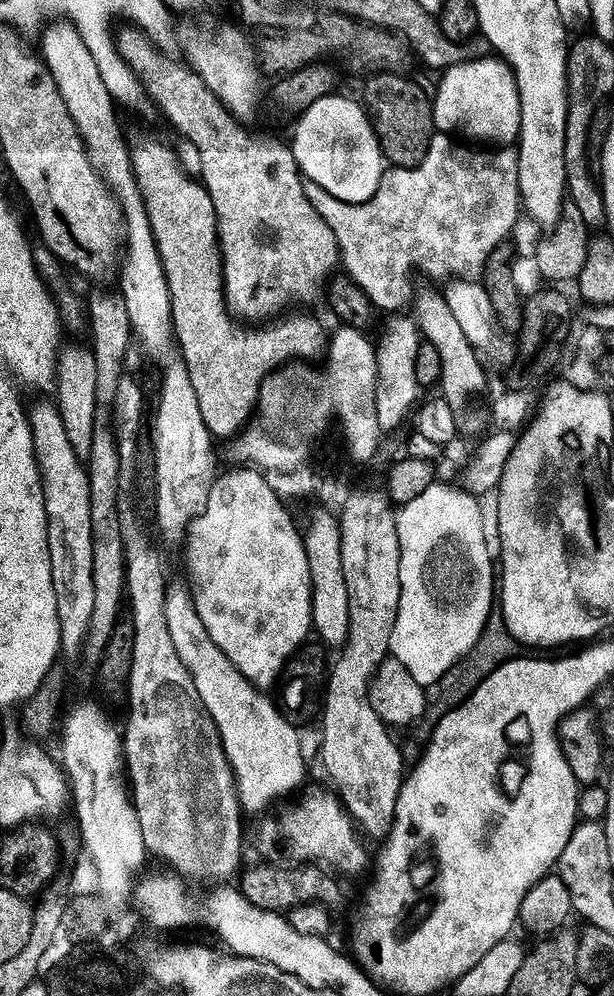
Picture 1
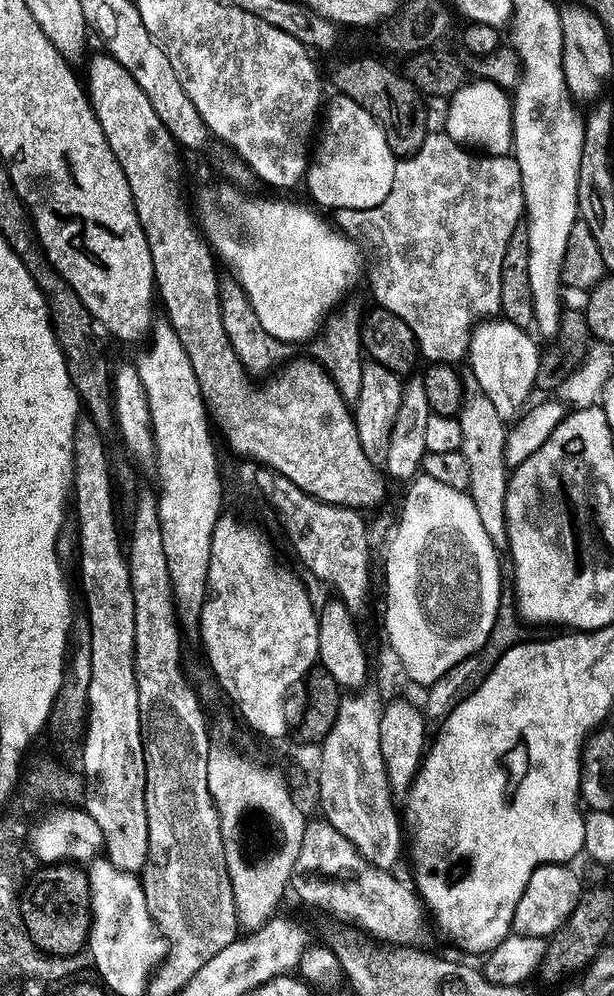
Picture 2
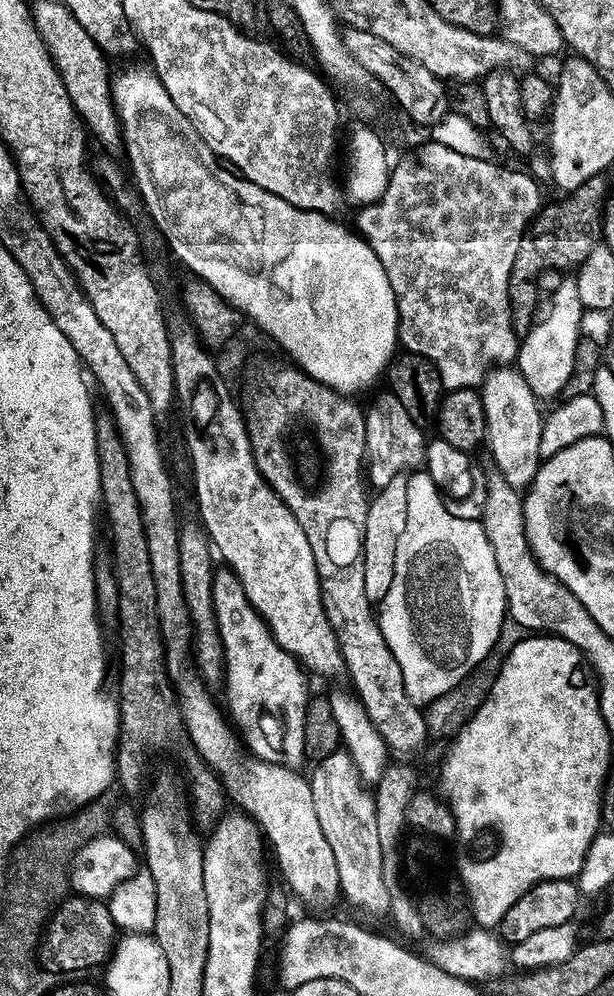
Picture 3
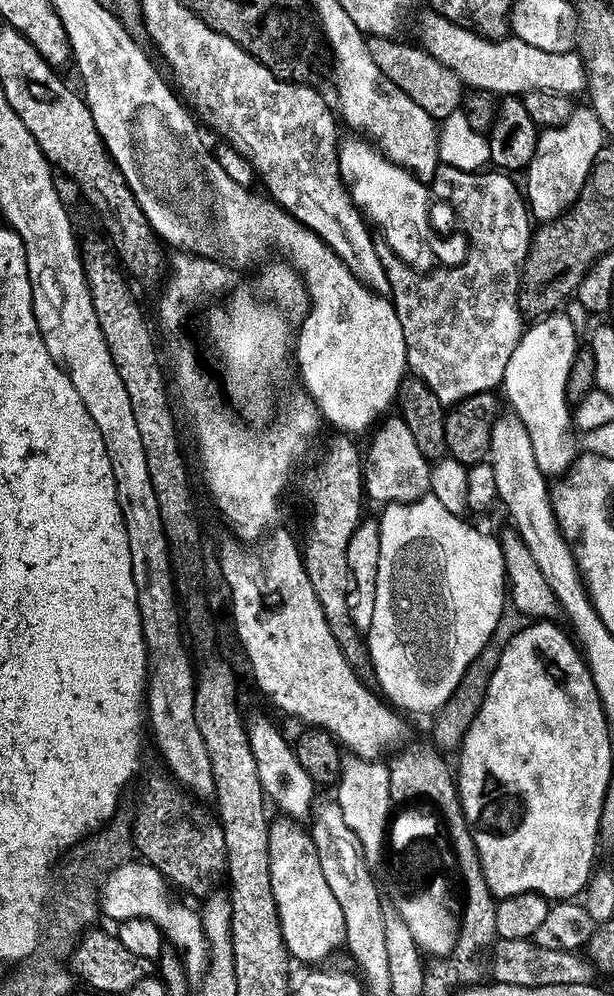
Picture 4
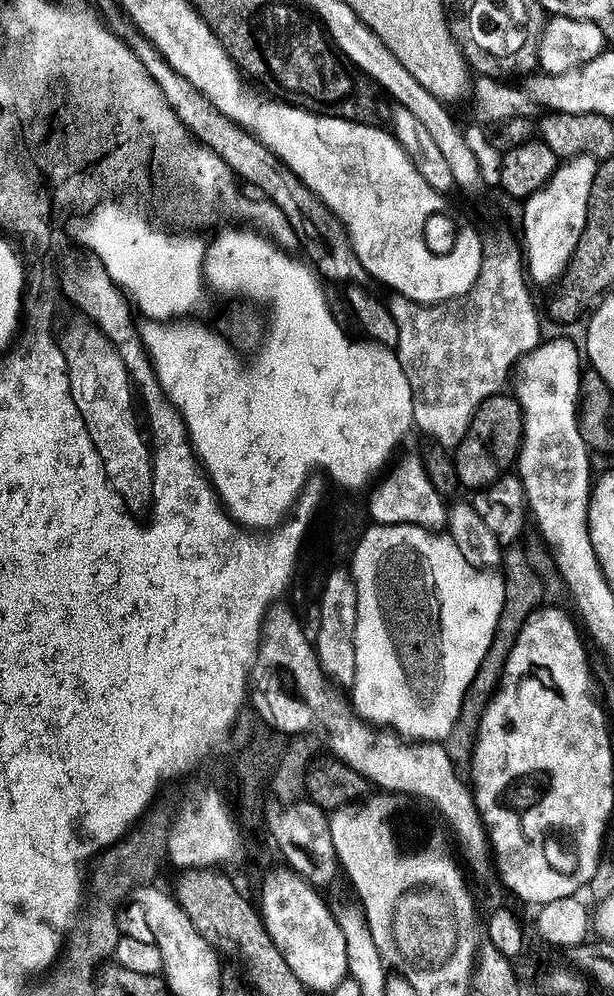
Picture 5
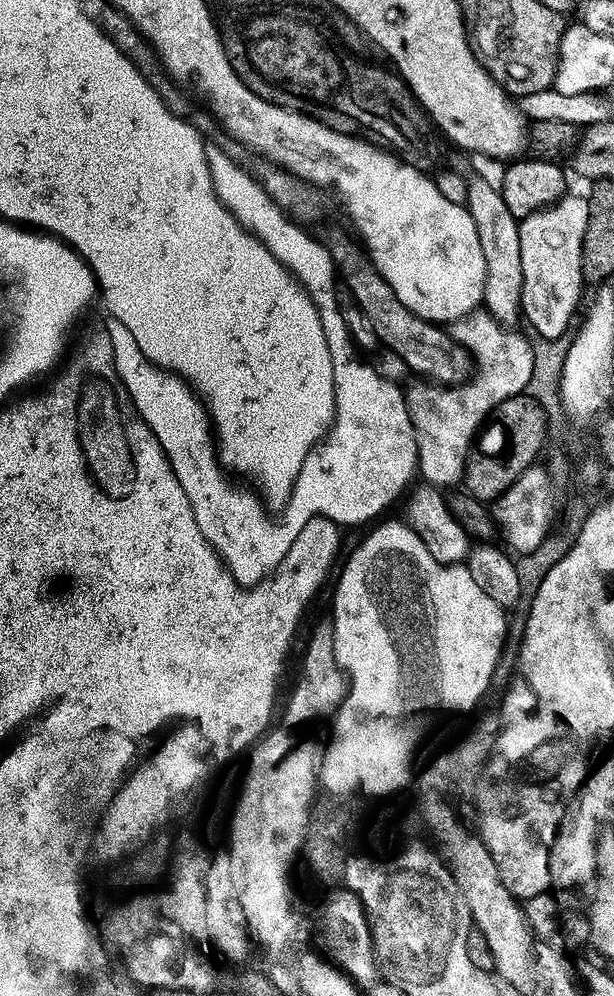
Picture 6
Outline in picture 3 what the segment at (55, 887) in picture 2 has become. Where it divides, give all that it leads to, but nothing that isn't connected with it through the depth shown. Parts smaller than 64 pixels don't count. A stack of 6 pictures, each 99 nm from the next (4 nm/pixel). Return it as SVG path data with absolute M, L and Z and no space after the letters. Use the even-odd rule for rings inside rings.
M72 894L61 899L55 905L54 911L47 919L42 928L44 941L38 944L38 949L42 952L42 960L49 968L63 968L67 974L73 972L84 972L87 968L99 969L111 957L113 947L117 941L118 929L115 922L108 913L107 903L99 899L88 899L87 896Z

